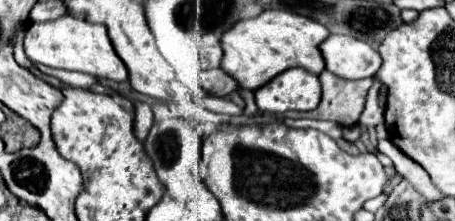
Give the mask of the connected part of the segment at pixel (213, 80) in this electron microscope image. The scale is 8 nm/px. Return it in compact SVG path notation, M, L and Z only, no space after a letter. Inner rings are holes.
M222 69L202 71L200 73L200 83L202 83L202 87L208 93L218 95L218 97L226 97L228 93L232 93L232 91L238 89L238 83L228 73L224 73Z

